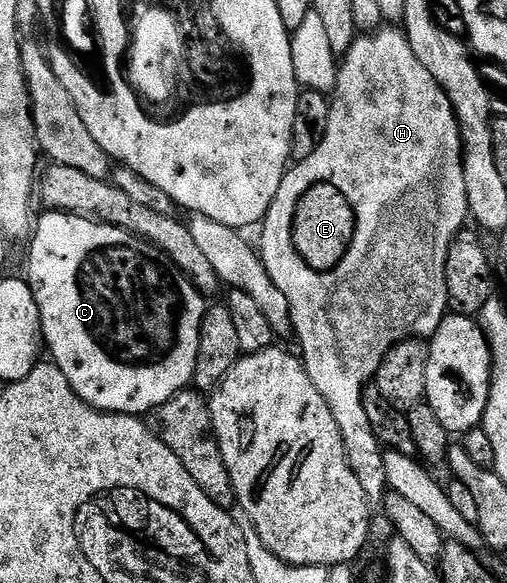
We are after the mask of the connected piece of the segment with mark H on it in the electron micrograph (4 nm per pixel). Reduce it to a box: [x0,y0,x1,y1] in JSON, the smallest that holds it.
[257,28,469,504]

